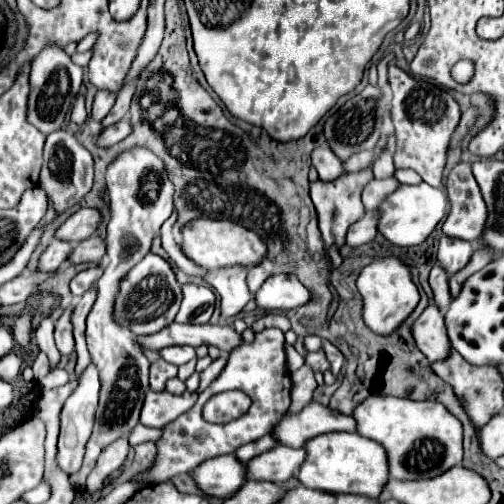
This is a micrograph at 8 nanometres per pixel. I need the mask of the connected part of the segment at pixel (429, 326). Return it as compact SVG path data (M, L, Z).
M430 303L422 311L422 315L412 323L412 335L418 349L430 363L444 359L450 351L450 341L444 327L444 315L434 303Z

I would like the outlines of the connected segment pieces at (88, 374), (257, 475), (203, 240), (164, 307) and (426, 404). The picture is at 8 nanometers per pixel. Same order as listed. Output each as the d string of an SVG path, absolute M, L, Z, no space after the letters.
M88 365L88 369L82 373L80 377L80 385L76 387L76 391L68 397L62 413L60 413L60 439L58 439L58 453L56 453L56 463L62 471L66 473L76 473L82 465L82 457L84 457L84 445L92 433L92 425L94 425L94 413L96 413L96 405L98 405L98 395L100 395L100 379L98 379L98 371L94 365Z
M276 445L270 451L244 463L246 479L282 483L298 471L304 457L306 457L304 449L290 449L284 445Z
M192 219L182 227L182 251L188 259L204 269L220 269L232 265L252 267L266 257L266 245L262 239L252 233L250 229L232 223L232 221L218 221L218 219Z
M148 253L122 277L118 295L114 299L114 319L118 319L118 323L134 331L134 335L152 335L174 321L180 303L182 289L174 277L172 267L160 255Z
M372 395L370 399L364 399L352 415L354 415L354 421L358 423L358 435L372 439L386 449L390 477L394 479L438 477L450 467L462 463L462 453L464 453L462 423L450 411L446 411L446 407L442 407L442 403L438 401L410 401L410 399L392 397L392 395Z

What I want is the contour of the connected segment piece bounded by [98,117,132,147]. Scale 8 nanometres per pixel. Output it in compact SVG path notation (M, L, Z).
M124 117L124 119L120 119L116 125L106 127L106 129L102 131L102 135L98 137L98 145L100 145L100 147L110 147L110 145L122 141L126 135L130 135L130 131L132 131L130 119Z

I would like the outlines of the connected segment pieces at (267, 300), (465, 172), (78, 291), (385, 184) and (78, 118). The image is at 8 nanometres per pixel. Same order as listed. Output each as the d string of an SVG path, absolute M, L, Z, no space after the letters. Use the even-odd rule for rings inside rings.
M272 275L254 293L256 305L268 311L286 311L312 299L312 293L294 275Z
M458 163L448 175L450 213L442 225L448 237L476 243L486 223L486 205L480 187L472 175L470 163Z
M90 267L90 269L86 269L86 271L80 271L80 273L72 279L70 289L72 289L72 293L74 293L76 297L82 297L82 295L92 287L92 283L96 283L100 277L102 277L102 267Z
M388 177L388 179L370 179L366 183L364 191L362 191L362 201L364 201L366 211L376 209L386 195L390 195L392 191L398 189L398 185L400 183L394 177Z
M80 93L78 99L74 101L74 107L72 107L72 121L78 123L78 125L86 121L86 111L84 111L84 93Z

